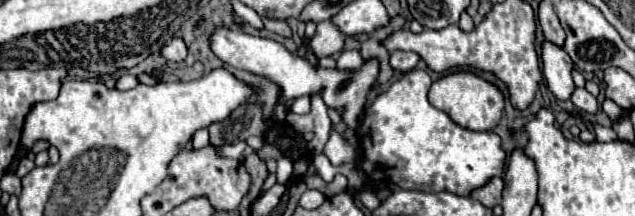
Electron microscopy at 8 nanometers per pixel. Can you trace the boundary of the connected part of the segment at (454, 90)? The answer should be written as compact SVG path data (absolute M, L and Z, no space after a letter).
M455 72L433 82L429 89L429 102L435 108L449 112L449 116L459 126L469 130L493 130L503 114L503 94L499 92L499 88L473 72Z

